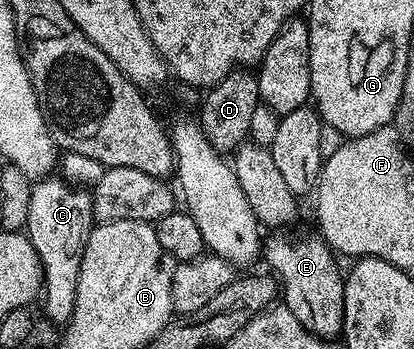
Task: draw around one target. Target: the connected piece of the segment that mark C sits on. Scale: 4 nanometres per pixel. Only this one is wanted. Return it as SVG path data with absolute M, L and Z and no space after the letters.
M43 178L32 187L25 231L42 263L40 305L52 323L65 326L72 318L76 302L76 278L90 229L94 227L94 202L89 191L73 188L62 180Z

